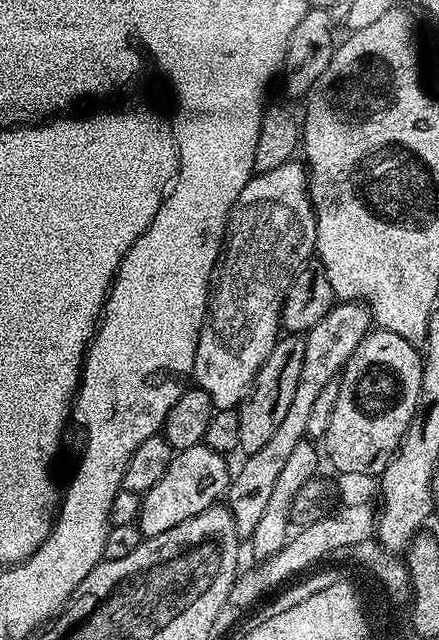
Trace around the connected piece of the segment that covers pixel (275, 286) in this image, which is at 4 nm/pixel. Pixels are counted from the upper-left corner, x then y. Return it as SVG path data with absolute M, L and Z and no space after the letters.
M292 159L283 166L269 170L268 173L256 172L249 183L241 191L241 195L231 208L227 216L227 235L223 238L223 249L219 253L219 260L215 263L215 270L211 273L211 284L207 290L207 318L203 321L203 330L199 332L199 342L195 352L195 371L193 381L198 388L203 389L209 395L212 406L216 410L235 409L241 402L248 389L251 388L251 381L257 375L257 371L269 359L269 351L273 351L275 342L281 337L281 318L283 316L283 301L291 286L291 280L296 273L312 260L315 253L315 209L311 206L311 194L307 192L308 170L304 162L299 159Z

